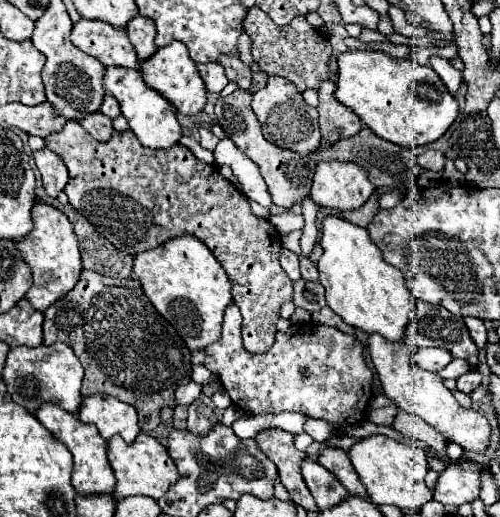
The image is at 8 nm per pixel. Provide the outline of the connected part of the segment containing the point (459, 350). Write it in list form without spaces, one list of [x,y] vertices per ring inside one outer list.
[[[416,300],[414,316],[406,328],[406,340],[414,346],[442,346],[450,350],[454,358],[468,360],[472,368],[478,364],[478,348],[464,320],[446,312],[446,308],[434,308],[432,304]]]

